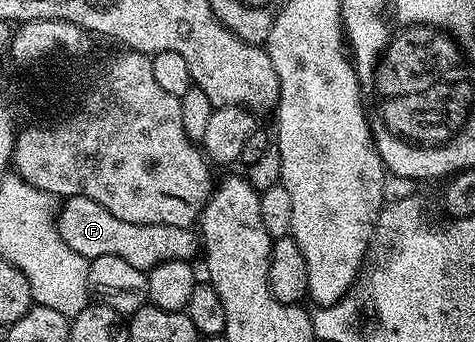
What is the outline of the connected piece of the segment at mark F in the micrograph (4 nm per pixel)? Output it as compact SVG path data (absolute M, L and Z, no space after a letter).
M88 196L65 199L57 211L56 221L60 240L87 260L96 256L120 256L132 268L148 272L170 258L190 262L200 254L200 238L193 229L176 228L172 224L132 224L112 216L108 208L96 204L96 200L88 200Z

